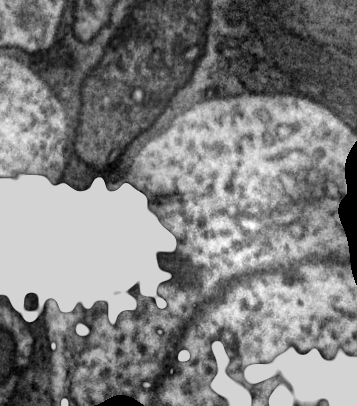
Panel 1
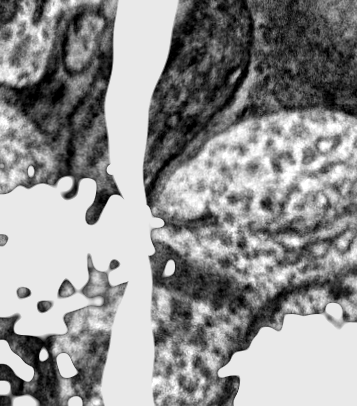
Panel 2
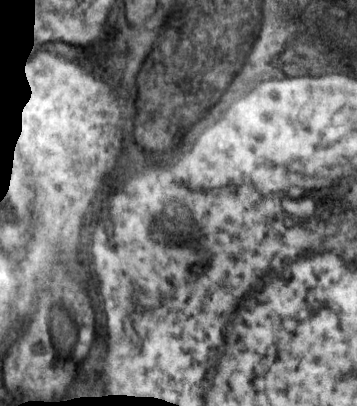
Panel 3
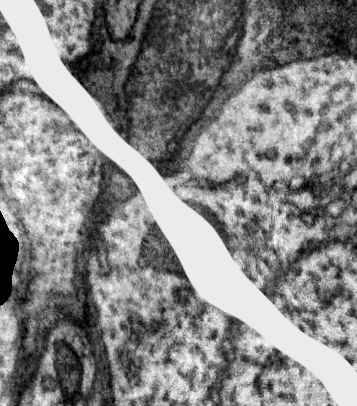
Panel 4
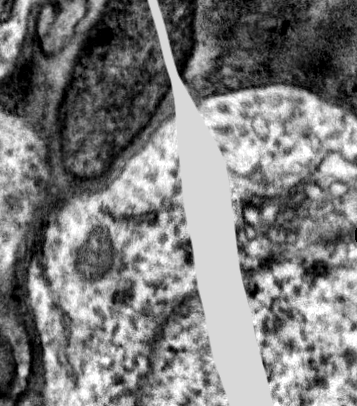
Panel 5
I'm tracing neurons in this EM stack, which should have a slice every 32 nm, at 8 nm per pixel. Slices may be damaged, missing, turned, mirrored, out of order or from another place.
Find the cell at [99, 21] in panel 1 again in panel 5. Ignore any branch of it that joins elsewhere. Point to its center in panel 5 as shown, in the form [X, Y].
[55, 26]

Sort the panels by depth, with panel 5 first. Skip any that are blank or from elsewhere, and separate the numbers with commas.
5, 3, 4, 2, 1

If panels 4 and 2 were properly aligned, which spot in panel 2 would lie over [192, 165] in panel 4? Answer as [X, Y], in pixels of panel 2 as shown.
[162, 201]

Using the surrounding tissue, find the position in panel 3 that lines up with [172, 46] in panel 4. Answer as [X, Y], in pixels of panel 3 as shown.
[189, 43]

